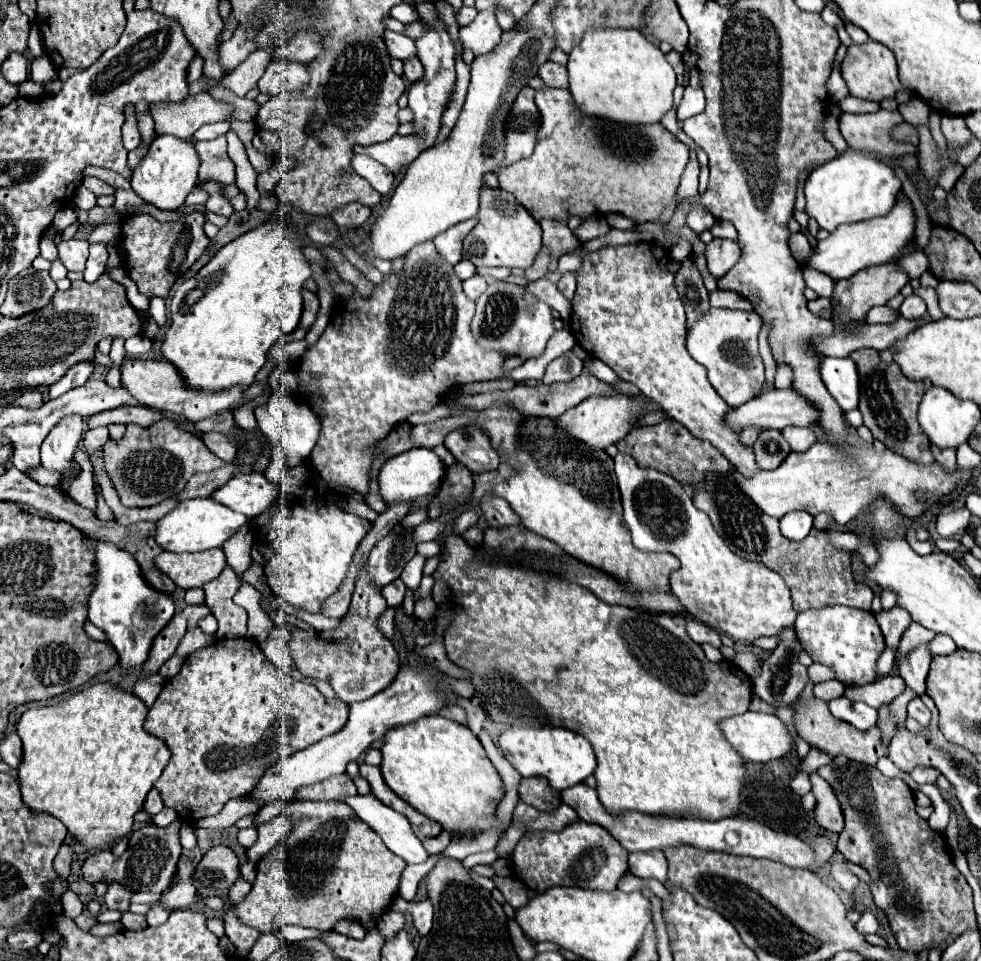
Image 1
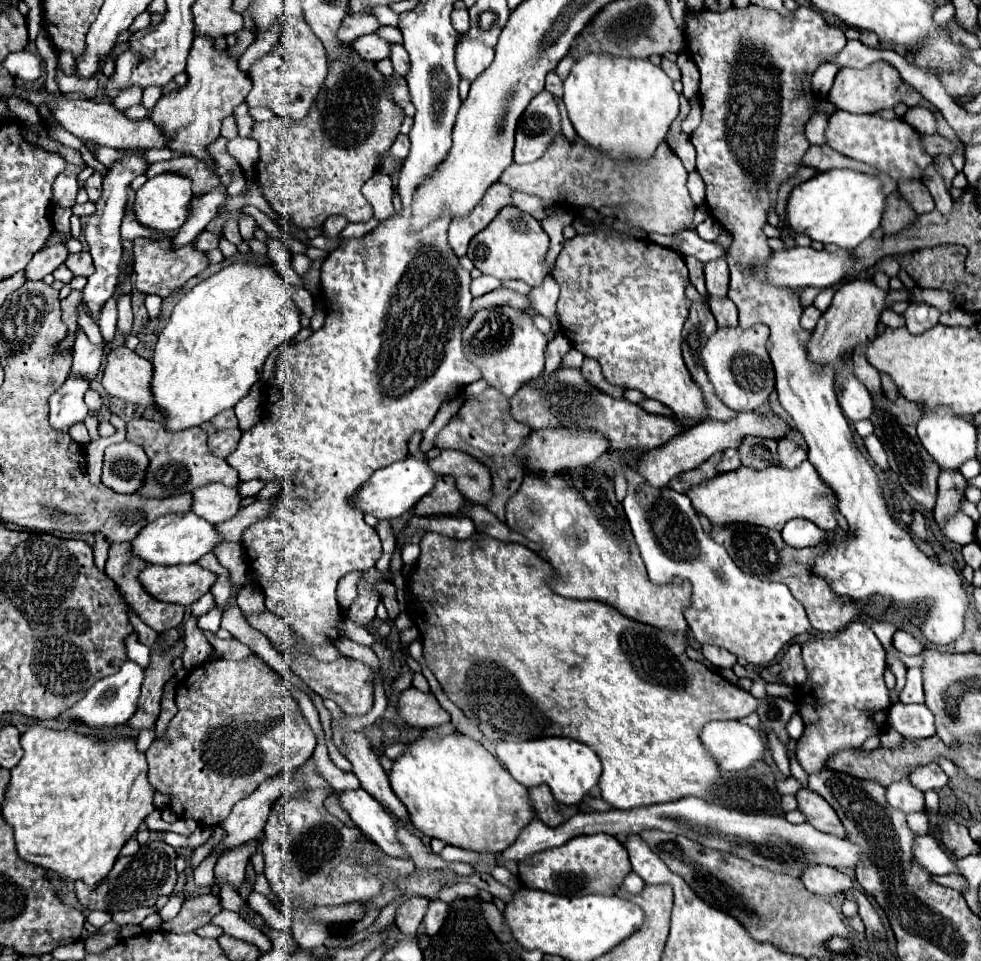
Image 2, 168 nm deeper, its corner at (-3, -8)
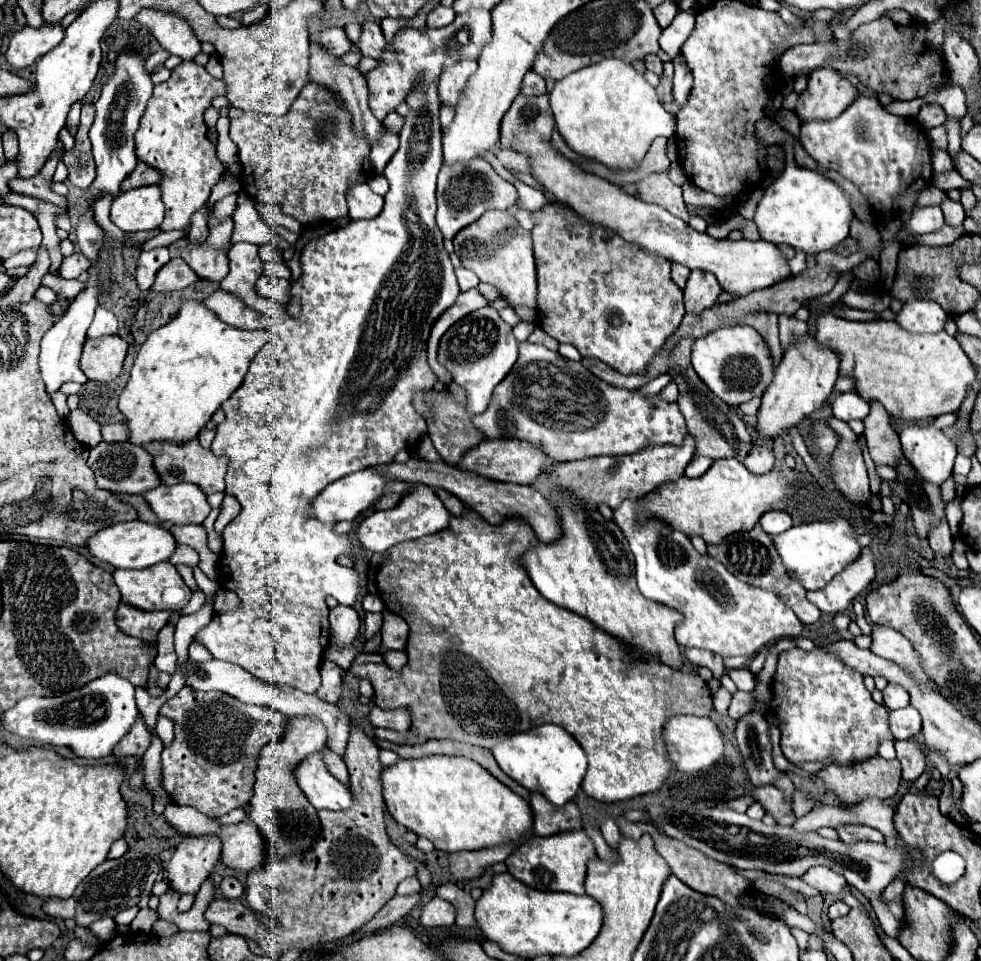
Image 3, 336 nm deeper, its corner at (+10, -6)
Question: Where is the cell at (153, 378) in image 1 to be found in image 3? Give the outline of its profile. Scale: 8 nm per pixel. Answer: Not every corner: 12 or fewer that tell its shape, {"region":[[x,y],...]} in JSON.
{"region":[[120,336],[86,340],[80,360],[86,378],[114,382],[128,344]]}

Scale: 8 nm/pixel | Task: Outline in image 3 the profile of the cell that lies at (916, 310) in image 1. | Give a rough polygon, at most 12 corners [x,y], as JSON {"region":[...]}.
{"region":[[912,300],[896,314],[908,332],[938,332],[948,314],[936,302]]}

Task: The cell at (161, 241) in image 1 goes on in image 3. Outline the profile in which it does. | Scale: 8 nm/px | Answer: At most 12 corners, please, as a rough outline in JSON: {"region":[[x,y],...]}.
{"region":[[172,258],[156,272],[154,292],[182,290],[198,280],[182,260]]}

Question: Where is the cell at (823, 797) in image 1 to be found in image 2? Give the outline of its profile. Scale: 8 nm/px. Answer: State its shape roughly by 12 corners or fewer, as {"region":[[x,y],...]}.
{"region":[[801,788],[799,812],[821,832],[847,836],[835,810]]}

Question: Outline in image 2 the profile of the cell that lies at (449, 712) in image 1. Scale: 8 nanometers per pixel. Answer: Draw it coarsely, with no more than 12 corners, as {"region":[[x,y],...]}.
{"region":[[407,688],[399,716],[415,728],[449,722],[433,694]]}

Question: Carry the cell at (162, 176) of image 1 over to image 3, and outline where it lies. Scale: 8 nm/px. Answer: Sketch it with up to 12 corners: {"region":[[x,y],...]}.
{"region":[[160,186],[122,192],[110,218],[124,232],[158,228]]}

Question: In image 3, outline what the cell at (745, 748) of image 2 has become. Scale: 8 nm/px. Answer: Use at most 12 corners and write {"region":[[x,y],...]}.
{"region":[[710,718],[666,724],[670,760],[682,772],[706,770],[724,754]]}

